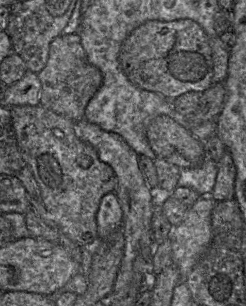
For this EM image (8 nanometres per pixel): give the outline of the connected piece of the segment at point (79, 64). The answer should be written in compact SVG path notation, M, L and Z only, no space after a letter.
M78 33L53 39L47 63L37 75L41 82L39 105L74 121L85 119L86 106L103 81L101 71L88 61Z

